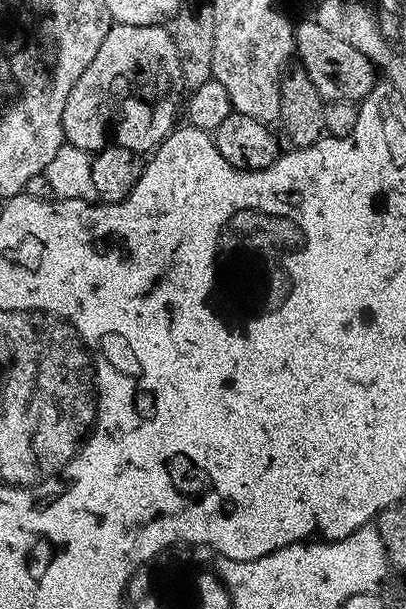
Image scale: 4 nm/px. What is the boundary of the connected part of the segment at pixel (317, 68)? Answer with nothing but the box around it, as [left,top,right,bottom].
[294,19,376,102]

